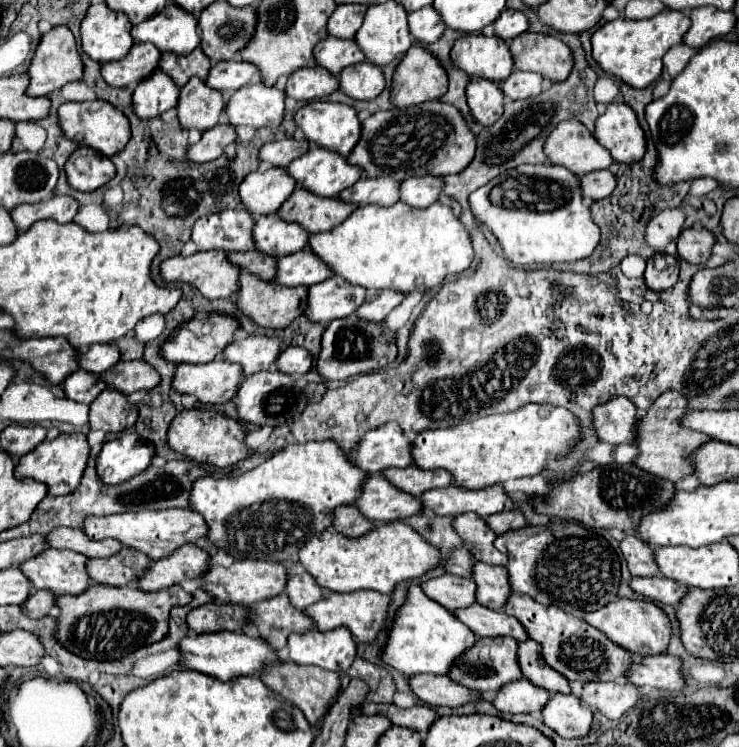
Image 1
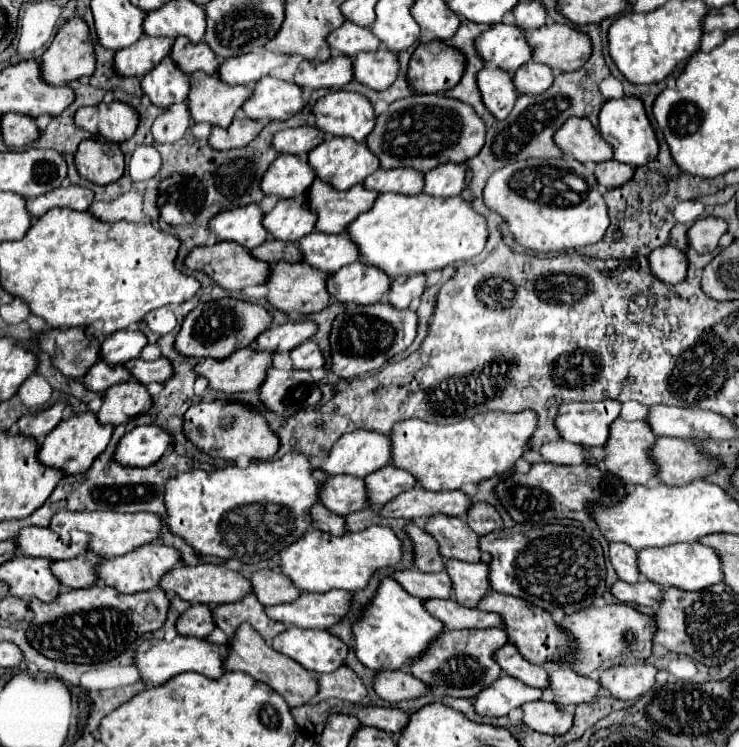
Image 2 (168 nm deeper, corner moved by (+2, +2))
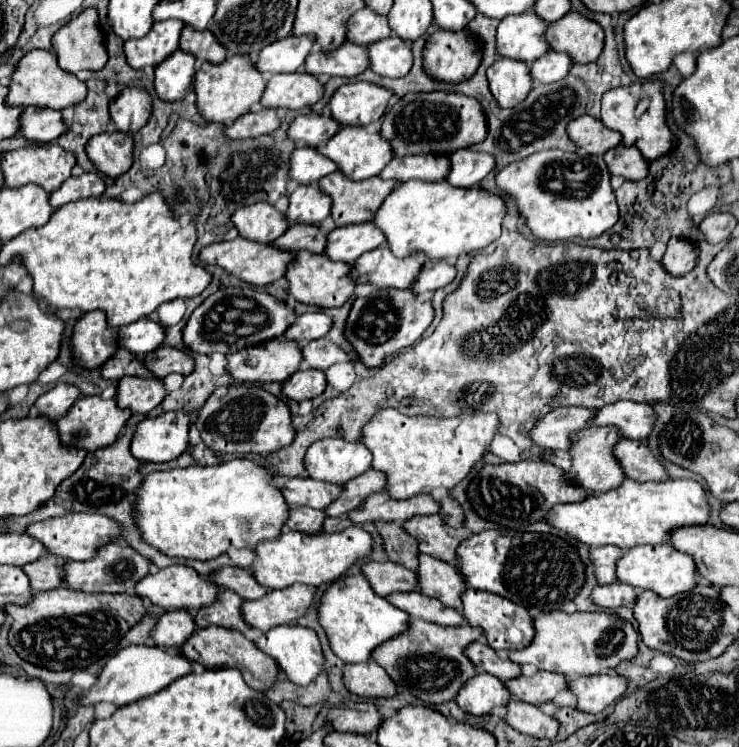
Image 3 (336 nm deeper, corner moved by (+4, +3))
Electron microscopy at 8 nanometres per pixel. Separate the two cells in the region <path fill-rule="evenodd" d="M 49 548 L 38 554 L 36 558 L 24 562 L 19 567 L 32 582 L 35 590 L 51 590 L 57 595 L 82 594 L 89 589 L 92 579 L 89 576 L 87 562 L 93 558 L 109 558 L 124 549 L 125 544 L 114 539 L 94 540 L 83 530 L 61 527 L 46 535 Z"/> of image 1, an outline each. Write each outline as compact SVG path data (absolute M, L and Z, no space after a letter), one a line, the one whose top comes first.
M68 527L54 529L46 535L46 538L49 547L85 554L88 559L109 558L125 547L125 544L114 538L97 541L90 538L83 530Z
M49 547L19 567L35 590L51 590L57 595L76 595L82 594L93 583L87 562L89 559L85 554Z

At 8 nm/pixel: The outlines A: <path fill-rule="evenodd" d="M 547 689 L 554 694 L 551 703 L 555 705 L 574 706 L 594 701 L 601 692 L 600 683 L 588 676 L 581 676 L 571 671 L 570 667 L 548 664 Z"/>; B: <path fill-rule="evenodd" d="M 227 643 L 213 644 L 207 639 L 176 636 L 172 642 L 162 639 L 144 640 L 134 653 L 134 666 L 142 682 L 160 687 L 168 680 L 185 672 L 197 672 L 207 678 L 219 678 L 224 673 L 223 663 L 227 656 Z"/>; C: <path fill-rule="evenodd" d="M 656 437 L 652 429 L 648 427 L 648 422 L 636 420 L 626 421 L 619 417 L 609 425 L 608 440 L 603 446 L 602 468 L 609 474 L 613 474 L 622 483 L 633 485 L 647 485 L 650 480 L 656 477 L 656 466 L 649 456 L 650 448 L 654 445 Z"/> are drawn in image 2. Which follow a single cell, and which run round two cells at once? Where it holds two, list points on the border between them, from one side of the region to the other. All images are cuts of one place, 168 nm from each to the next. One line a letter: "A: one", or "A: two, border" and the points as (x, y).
A: one
B: one
C: one

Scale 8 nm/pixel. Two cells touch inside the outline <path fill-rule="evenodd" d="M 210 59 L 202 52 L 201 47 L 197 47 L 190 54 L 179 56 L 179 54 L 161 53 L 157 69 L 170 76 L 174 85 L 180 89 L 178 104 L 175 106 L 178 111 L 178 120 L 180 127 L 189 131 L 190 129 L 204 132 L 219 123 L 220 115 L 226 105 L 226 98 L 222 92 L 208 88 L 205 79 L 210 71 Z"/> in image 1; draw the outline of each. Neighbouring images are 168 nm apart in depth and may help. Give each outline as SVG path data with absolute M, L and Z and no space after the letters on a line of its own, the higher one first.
M197 47L190 54L179 56L179 54L161 53L157 69L170 76L178 89L183 88L188 80L193 77L205 81L210 67L210 59Z
M197 77L190 78L188 83L180 89L178 111L180 127L204 132L219 123L220 115L226 105L226 98L222 92L206 86L205 81Z

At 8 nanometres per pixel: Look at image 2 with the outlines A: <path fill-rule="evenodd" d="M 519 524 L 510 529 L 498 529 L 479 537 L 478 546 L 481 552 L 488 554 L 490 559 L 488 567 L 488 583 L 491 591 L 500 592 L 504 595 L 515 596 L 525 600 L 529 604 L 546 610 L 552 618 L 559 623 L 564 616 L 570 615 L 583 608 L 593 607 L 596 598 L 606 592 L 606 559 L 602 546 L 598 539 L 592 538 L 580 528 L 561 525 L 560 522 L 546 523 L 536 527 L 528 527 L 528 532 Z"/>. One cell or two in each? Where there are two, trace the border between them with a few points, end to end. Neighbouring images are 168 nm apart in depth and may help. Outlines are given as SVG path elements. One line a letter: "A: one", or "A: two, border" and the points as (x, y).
A: one

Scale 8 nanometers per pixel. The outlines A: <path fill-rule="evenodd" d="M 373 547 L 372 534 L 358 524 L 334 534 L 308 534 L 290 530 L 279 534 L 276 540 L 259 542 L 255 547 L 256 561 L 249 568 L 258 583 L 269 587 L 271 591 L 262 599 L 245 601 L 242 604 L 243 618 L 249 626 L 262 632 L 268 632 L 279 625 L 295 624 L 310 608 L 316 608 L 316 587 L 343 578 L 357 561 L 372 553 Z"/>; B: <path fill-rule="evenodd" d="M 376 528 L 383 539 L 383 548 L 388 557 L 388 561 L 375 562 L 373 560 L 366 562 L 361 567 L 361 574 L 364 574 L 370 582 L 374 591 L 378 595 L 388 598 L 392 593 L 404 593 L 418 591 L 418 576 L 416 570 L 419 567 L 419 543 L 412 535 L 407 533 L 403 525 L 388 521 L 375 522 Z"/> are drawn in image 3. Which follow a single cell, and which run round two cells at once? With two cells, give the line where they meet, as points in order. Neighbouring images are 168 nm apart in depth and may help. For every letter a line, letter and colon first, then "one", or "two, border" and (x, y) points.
A: two, border (315, 587), (294, 582), (289, 586), (271, 590)
B: two, border (388, 560), (397, 562), (415, 571)

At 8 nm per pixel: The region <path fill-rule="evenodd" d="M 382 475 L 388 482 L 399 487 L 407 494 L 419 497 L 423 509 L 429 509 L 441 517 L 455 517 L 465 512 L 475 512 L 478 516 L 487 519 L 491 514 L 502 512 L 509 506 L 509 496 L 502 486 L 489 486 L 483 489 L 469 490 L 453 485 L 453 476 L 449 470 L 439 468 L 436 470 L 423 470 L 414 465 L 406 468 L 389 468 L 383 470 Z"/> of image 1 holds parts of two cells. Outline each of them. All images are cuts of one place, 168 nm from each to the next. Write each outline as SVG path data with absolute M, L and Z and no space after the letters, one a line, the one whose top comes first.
M413 463L406 468L393 467L383 470L382 475L400 490L416 497L421 497L429 490L453 485L453 476L449 470L423 470Z
M445 486L429 490L419 497L423 509L429 509L441 517L455 517L465 512L475 512L487 519L509 506L508 494L502 486L489 486L469 490L461 486Z

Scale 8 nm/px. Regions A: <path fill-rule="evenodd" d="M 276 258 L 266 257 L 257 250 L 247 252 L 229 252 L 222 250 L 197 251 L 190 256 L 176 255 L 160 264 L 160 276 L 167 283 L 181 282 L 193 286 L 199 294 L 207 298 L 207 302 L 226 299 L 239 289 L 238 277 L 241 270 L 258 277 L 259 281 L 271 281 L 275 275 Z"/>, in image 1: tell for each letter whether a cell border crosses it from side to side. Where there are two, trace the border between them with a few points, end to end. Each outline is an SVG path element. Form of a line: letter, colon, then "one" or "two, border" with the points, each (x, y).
A: two, border (227, 253), (226, 259), (241, 269)

